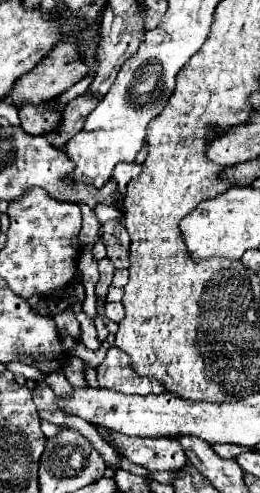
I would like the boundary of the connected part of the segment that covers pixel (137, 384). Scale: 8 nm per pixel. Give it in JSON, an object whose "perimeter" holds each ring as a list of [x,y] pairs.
{"perimeter":[[[111,347],[107,351],[105,361],[97,367],[97,381],[99,381],[99,387],[115,389],[119,393],[147,395],[147,393],[165,391],[163,385],[157,383],[155,379],[139,377],[137,373],[133,373],[129,357],[123,351],[119,351],[117,347]]]}

